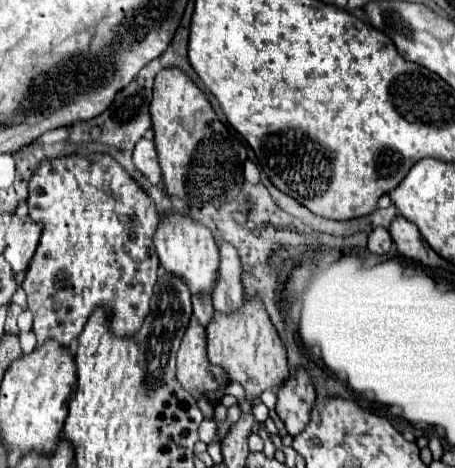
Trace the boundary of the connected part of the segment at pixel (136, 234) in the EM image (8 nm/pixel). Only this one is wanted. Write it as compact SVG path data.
M93 153L93 155L67 155L67 157L59 157L53 159L53 163L43 163L35 175L29 181L29 197L27 197L27 205L29 205L29 217L37 223L43 225L43 233L39 239L39 247L35 251L35 257L25 273L25 279L21 283L21 287L27 293L27 303L29 303L29 311L33 313L33 333L37 335L37 347L41 347L47 339L55 339L61 347L69 347L73 343L73 339L79 337L79 333L83 331L89 315L101 305L101 309L105 309L111 315L111 323L113 323L113 335L115 337L135 337L137 331L141 329L147 313L149 313L149 301L153 295L153 287L157 281L157 253L153 247L153 233L157 231L159 225L159 215L153 207L153 201L143 193L143 189L139 189L139 185L125 173L125 169L111 159L109 155L101 155L101 153Z

